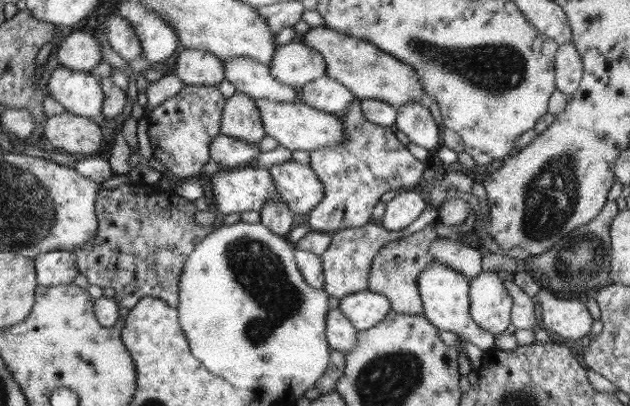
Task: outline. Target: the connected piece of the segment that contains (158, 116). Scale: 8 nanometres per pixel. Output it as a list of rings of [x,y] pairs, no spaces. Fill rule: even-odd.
[[[187,85],[175,96],[149,109],[147,134],[152,155],[165,164],[166,174],[181,182],[203,173],[203,166],[210,160],[211,142],[221,134],[220,123],[226,101],[217,86]]]

